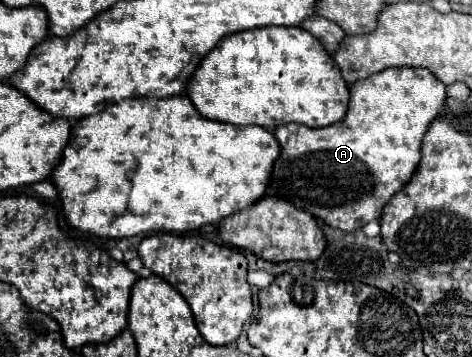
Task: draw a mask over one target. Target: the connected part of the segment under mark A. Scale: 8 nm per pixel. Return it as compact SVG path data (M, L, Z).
M396 67L350 87L350 109L340 123L312 129L288 123L274 131L282 155L274 163L270 195L304 209L326 225L358 231L382 217L382 207L420 165L422 137L446 105L446 85L428 69Z

